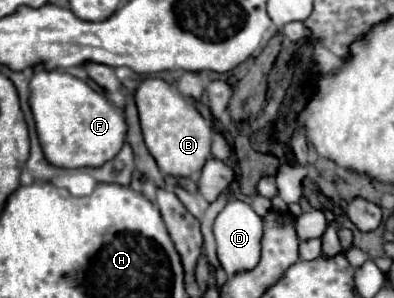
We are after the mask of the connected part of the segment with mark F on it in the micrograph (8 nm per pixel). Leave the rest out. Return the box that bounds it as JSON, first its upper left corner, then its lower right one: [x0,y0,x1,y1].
[29,63,127,167]

